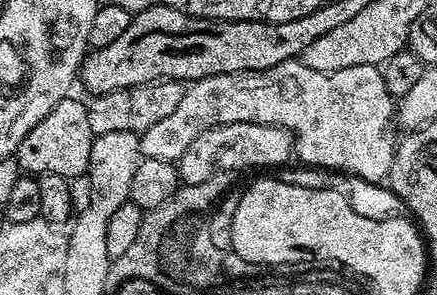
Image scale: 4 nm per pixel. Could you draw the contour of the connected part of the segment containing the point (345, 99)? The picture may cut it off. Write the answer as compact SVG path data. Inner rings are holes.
M300 60L284 62L275 68L267 68L266 70L256 70L255 72L235 72L234 74L220 74L219 76L207 76L201 78L197 82L192 83L186 89L183 100L179 102L179 108L175 108L175 112L171 112L171 116L159 120L156 124L151 124L151 128L141 131L141 152L146 158L154 158L155 160L167 160L176 163L190 147L191 142L197 136L212 126L235 124L236 122L254 122L261 125L284 126L295 135L295 150L298 155L302 154L304 161L309 164L327 164L328 169L334 172L344 172L350 176L362 178L364 182L380 183L382 180L388 179L389 169L393 163L393 152L395 149L395 137L393 138L393 130L389 125L395 122L395 99L387 92L387 84L383 84L383 76L380 69L367 64L359 64L355 68L339 68L339 72L315 72L315 68L307 68L307 64Z

